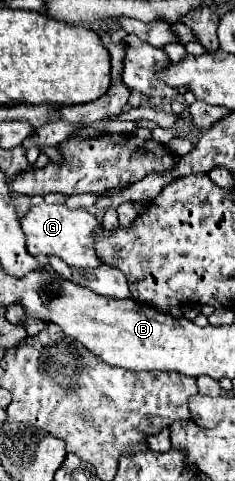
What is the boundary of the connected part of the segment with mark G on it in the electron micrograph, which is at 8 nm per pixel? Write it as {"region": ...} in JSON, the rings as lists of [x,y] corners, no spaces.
{"region":[[[39,204],[33,206],[23,218],[21,218],[21,228],[27,240],[27,250],[31,256],[59,256],[63,258],[69,266],[75,268],[95,268],[101,264],[101,260],[95,254],[93,248],[93,230],[99,222],[95,216],[91,216],[87,210],[71,210],[67,206],[49,206],[49,204]]]}

